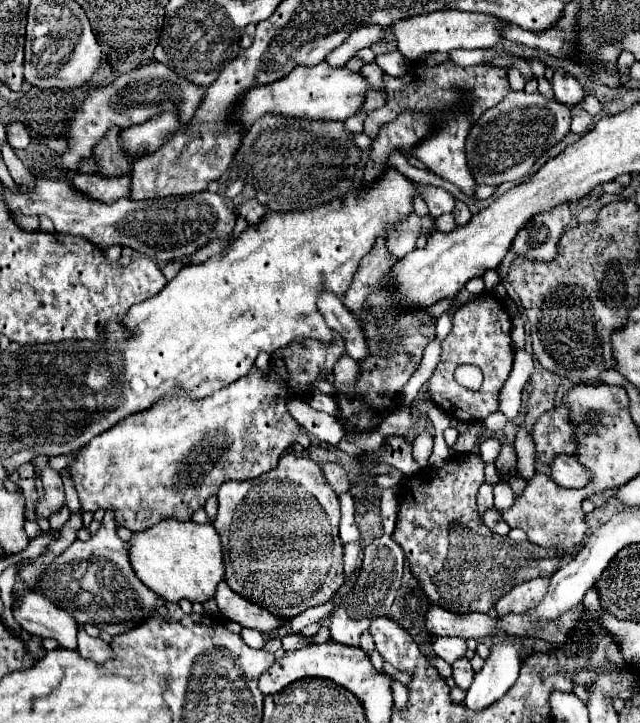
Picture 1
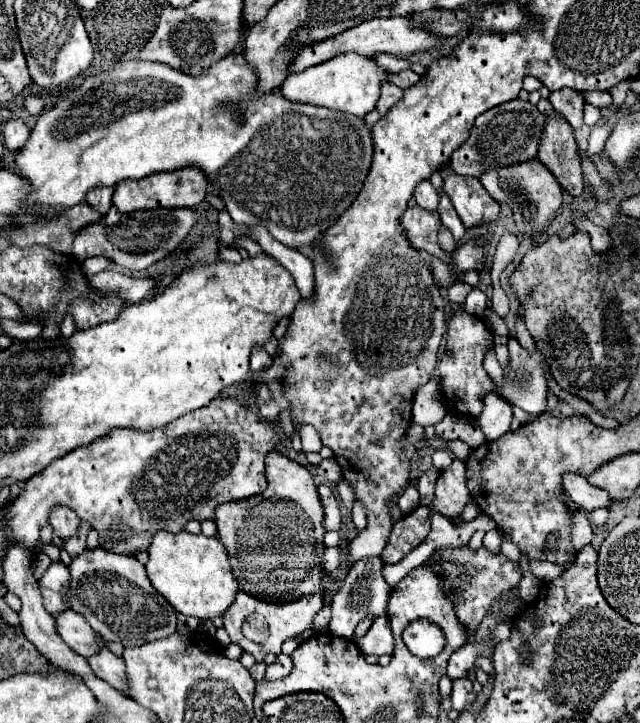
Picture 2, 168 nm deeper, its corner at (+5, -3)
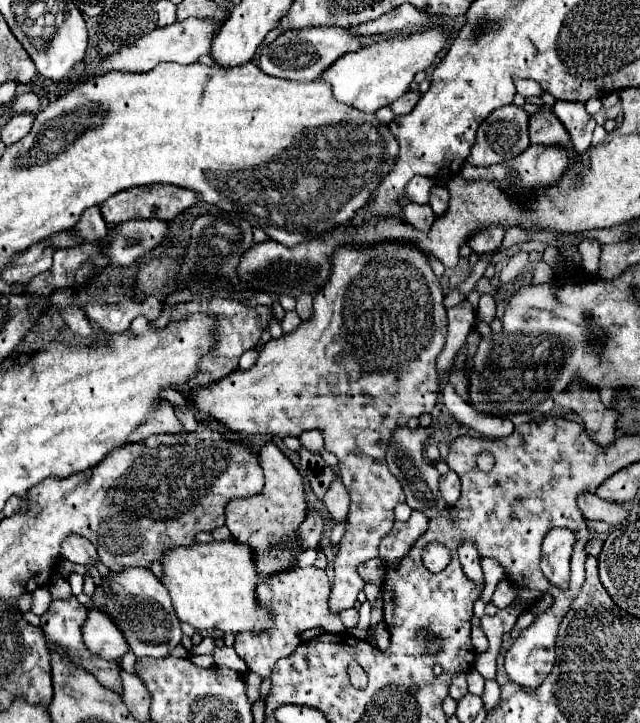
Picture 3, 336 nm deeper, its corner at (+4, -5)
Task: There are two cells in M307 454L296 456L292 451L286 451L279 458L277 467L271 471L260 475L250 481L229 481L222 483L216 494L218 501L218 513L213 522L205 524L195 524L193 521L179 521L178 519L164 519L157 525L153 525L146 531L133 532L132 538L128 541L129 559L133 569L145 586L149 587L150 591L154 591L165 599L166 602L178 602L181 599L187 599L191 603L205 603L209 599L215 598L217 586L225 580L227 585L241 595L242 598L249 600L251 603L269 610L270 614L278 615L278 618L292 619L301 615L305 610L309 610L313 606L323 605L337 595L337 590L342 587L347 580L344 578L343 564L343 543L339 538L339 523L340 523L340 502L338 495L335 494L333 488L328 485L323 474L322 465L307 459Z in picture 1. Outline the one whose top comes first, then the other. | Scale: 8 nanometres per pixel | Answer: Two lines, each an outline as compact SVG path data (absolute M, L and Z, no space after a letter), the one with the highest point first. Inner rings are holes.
M286 451L279 458L277 467L271 471L260 475L250 481L229 481L222 483L216 494L218 501L218 513L215 520L212 522L213 528L217 530L223 550L223 559L225 566L225 582L227 585L241 595L242 598L249 600L251 603L269 610L270 614L278 615L278 618L292 619L301 615L305 610L309 610L313 606L323 605L337 595L337 590L342 587L347 580L344 578L343 564L343 543L339 538L339 523L340 523L340 502L338 495L335 494L333 488L328 485L323 474L322 465L307 459L307 454L296 456L292 451Z
M167 518L146 531L133 532L128 547L137 578L166 602L187 599L203 604L215 598L217 586L225 580L222 544L212 522L195 524Z

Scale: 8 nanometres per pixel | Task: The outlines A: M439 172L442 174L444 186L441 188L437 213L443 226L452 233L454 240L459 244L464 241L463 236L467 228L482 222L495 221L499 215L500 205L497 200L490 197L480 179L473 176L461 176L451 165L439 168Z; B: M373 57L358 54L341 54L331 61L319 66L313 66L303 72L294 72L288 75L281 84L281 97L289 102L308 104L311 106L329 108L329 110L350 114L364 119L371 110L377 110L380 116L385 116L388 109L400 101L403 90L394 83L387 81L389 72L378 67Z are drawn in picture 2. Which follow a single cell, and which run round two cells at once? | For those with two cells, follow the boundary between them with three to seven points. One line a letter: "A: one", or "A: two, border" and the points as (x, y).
A: two, border (441, 192), (447, 195), (455, 212), (467, 227)
B: two, border (386, 81), (384, 80), (380, 84), (379, 97), (375, 108)

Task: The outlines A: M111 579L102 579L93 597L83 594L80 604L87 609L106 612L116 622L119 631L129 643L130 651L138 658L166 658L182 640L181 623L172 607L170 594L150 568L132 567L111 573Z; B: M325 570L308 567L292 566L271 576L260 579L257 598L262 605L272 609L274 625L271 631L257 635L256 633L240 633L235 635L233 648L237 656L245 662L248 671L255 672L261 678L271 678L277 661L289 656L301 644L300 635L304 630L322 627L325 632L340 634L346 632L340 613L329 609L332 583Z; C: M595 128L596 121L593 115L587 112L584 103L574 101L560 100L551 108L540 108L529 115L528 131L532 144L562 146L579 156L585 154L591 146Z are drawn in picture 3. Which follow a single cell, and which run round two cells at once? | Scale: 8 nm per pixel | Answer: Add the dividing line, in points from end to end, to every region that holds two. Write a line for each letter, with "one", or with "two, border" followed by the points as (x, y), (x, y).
A: one
B: one
C: two, border (551, 108), (553, 114), (568, 133), (569, 143), (573, 151)

